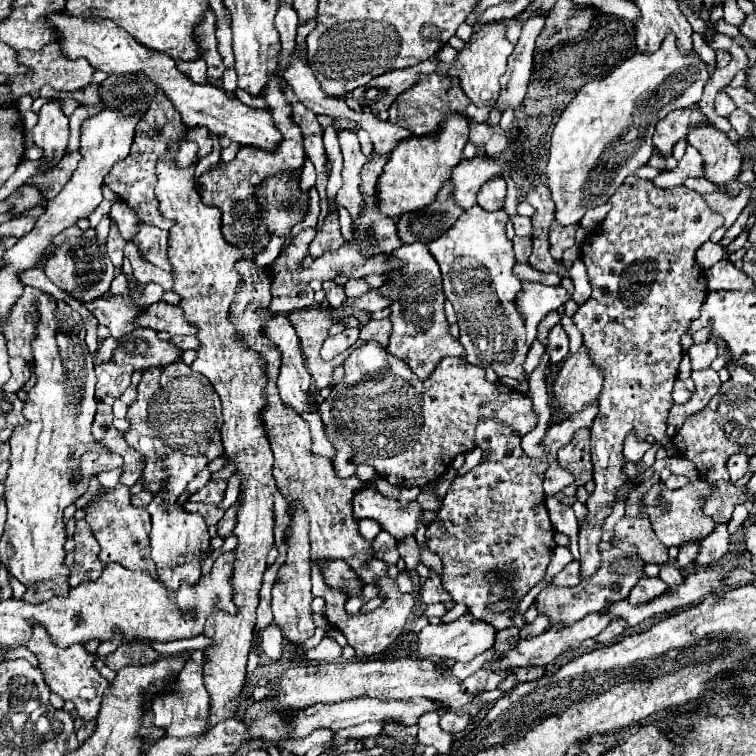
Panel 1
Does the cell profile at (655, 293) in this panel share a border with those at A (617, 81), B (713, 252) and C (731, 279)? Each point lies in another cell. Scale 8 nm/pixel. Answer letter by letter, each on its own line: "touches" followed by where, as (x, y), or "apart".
A: touches (619, 186)
B: touches (696, 255)
C: touches (705, 281)

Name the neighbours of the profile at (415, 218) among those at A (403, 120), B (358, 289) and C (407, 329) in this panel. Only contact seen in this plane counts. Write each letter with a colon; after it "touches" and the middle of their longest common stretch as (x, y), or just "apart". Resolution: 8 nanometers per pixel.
A: apart
B: apart
C: touches (415, 242)

